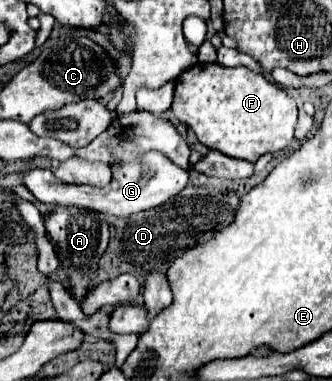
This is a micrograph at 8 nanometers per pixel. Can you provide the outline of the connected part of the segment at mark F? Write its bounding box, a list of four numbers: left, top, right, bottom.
[171,62,297,162]

